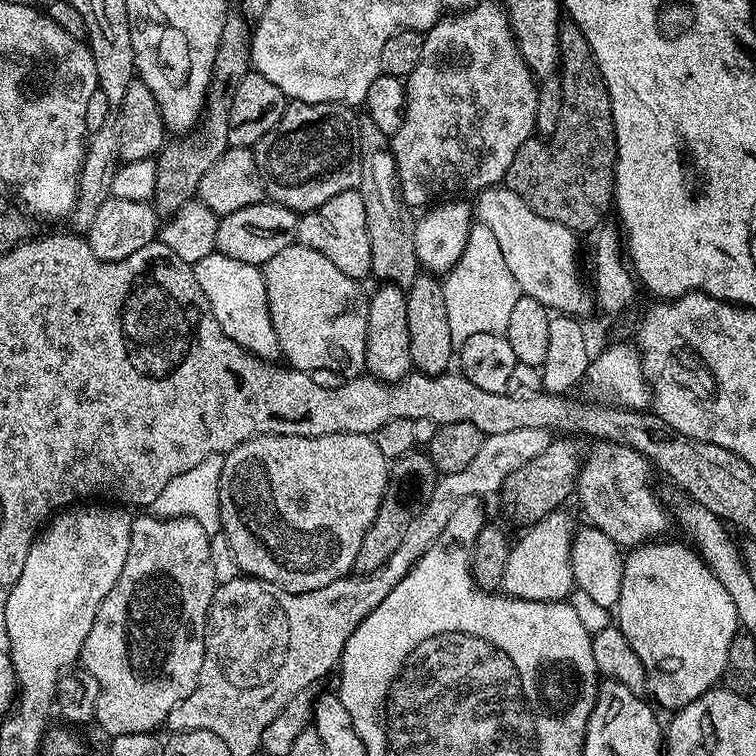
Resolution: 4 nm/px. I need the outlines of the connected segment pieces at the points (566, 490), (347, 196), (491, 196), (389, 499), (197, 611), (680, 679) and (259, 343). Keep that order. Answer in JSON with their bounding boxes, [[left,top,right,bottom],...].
[[502,438,582,526],[295,188,372,282],[475,186,594,318],[355,450,438,574],[79,514,218,737],[614,542,738,710],[194,251,280,362]]

